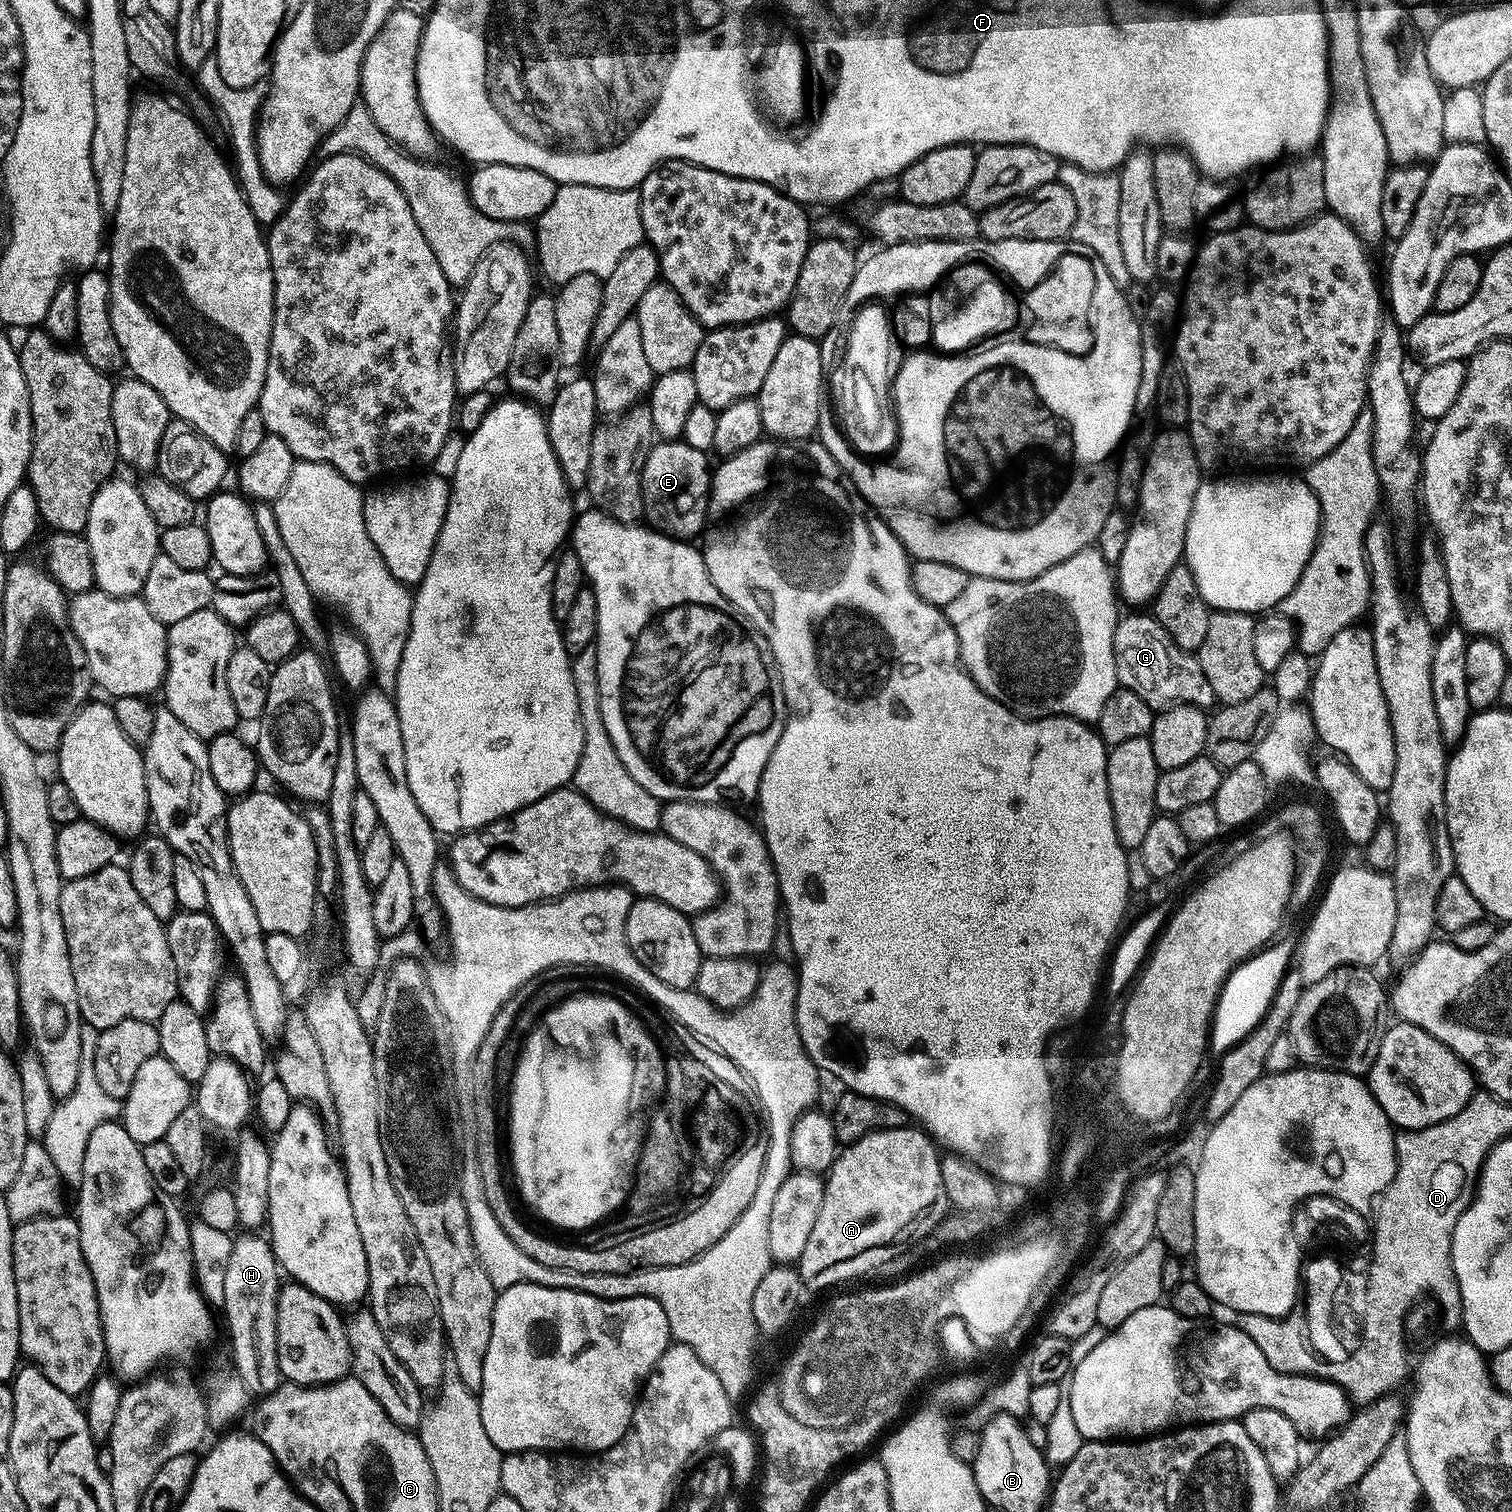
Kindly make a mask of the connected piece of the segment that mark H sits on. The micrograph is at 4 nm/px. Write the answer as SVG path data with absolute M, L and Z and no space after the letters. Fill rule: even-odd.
M252 1230L245 1231L240 1235L233 1239L233 1250L230 1253L230 1262L227 1263L225 1296L222 1307L224 1320L228 1323L228 1336L232 1339L230 1360L250 1393L257 1397L268 1396L282 1382L278 1366L278 1350L276 1349L276 1303L282 1287L282 1279L280 1280L282 1269L276 1262L276 1255L267 1235L257 1234Z

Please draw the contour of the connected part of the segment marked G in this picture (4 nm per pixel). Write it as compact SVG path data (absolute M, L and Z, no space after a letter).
M1121 615L1117 619L1114 630L1114 666L1117 685L1134 690L1134 694L1138 694L1138 698L1142 698L1142 702L1149 704L1153 710L1163 710L1174 704L1193 704L1196 708L1208 710L1217 703L1213 687L1210 682L1206 682L1206 674L1202 674L1199 655L1177 646L1174 638L1170 638L1170 634L1166 634L1163 626L1156 621L1155 615Z

